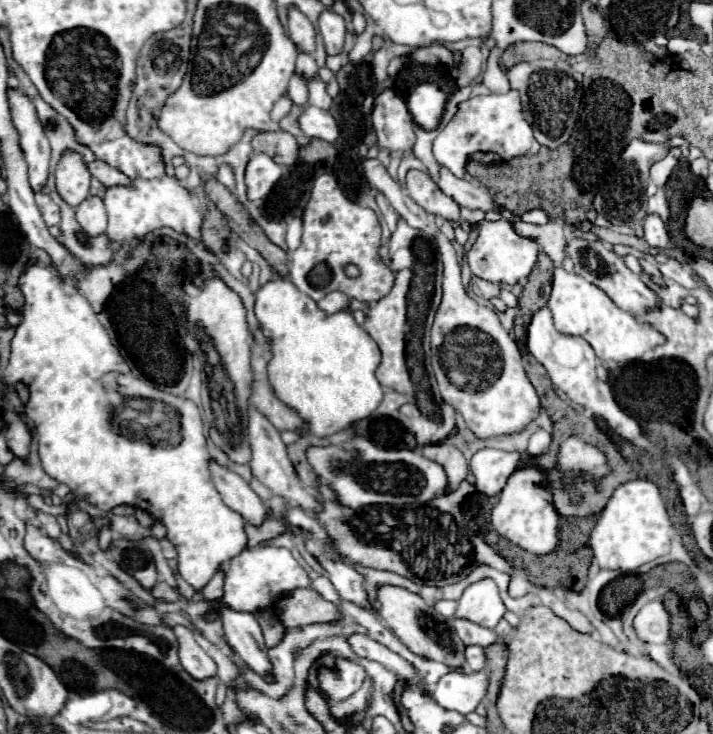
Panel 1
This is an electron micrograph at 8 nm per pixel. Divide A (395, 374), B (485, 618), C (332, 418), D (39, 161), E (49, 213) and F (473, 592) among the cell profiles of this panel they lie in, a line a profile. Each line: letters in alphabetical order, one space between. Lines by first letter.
A
B F
C
D
E

